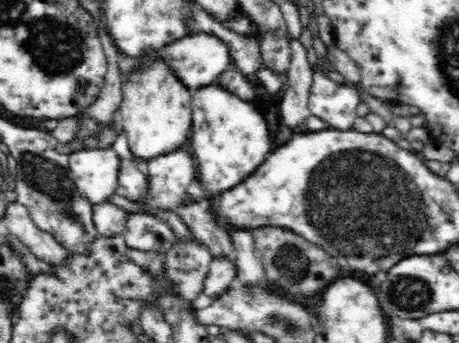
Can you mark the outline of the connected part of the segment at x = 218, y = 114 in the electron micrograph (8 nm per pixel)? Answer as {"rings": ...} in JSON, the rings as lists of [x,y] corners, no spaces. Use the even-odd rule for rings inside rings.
{"rings":[[[218,85],[200,87],[192,96],[190,141],[198,161],[198,180],[210,197],[228,191],[252,175],[272,151],[270,129],[262,111]]]}

